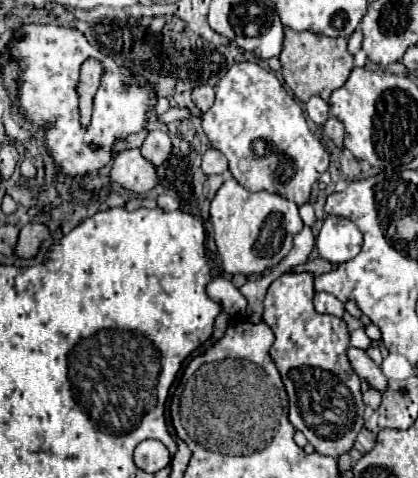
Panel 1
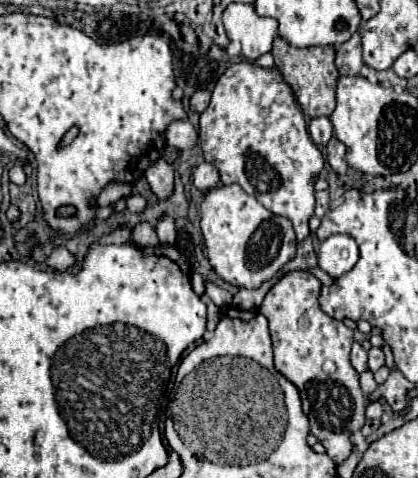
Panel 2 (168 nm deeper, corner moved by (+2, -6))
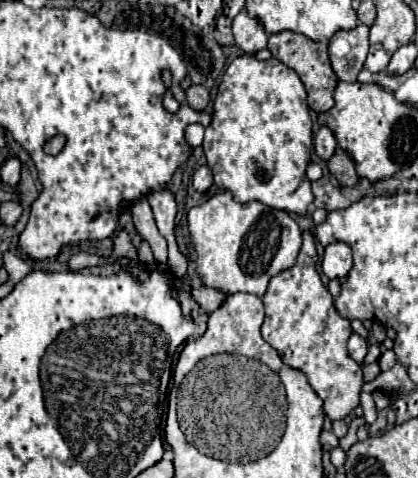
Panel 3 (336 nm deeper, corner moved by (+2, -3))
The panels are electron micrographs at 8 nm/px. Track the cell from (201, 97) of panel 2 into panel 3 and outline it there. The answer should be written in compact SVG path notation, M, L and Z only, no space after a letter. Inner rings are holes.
M192 84L188 90L186 90L186 100L190 104L190 108L194 110L204 110L210 102L210 92L204 88L204 86L196 86Z

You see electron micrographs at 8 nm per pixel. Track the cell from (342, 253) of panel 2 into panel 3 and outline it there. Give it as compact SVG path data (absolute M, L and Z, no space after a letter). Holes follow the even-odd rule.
M332 242L322 256L322 272L328 278L344 278L352 268L352 250L346 242Z

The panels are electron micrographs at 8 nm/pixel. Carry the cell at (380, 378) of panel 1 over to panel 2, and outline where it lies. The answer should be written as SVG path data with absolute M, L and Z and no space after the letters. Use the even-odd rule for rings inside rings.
M358 341L352 345L352 365L358 373L368 369L368 353L364 351L364 347Z

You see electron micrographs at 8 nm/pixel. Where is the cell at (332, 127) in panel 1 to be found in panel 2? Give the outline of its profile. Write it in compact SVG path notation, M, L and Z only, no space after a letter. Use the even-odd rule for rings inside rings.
M332 137L326 151L328 151L328 163L330 163L332 171L338 173L338 175L344 175L346 169L348 169L348 163L346 163L346 157L344 157L344 153L346 153L344 143L340 143L336 137Z

